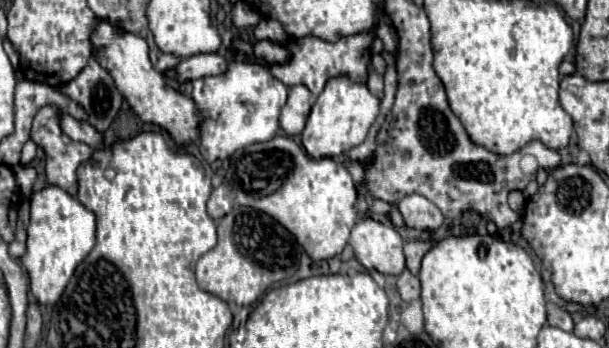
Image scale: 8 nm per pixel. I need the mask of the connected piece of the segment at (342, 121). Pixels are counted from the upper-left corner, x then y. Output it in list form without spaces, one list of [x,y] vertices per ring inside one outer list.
[[[346,75],[332,77],[310,111],[306,129],[302,131],[302,145],[310,157],[342,157],[366,139],[378,115],[380,99],[374,93],[370,93],[366,83],[356,83]]]

